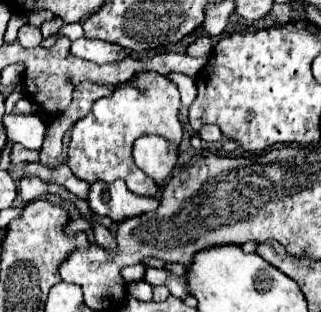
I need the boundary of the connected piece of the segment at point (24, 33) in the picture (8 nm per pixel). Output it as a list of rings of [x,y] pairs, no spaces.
[[[22,25],[18,31],[18,41],[22,47],[38,47],[42,41],[42,33],[38,27],[30,27],[30,25]]]

